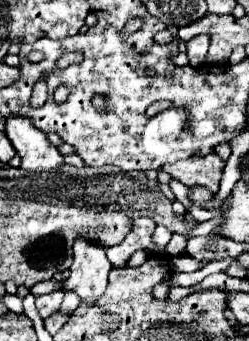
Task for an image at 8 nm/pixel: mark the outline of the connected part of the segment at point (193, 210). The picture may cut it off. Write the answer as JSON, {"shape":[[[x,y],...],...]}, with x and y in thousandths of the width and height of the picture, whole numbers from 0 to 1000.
{"shape":[[[771,604],[755,622],[771,630],[771,636],[783,642],[783,648],[795,657],[803,657],[803,654],[843,645],[867,633],[892,630],[908,613],[912,613],[912,607],[904,604],[892,613],[871,616],[871,619],[831,619],[803,607]]]}

